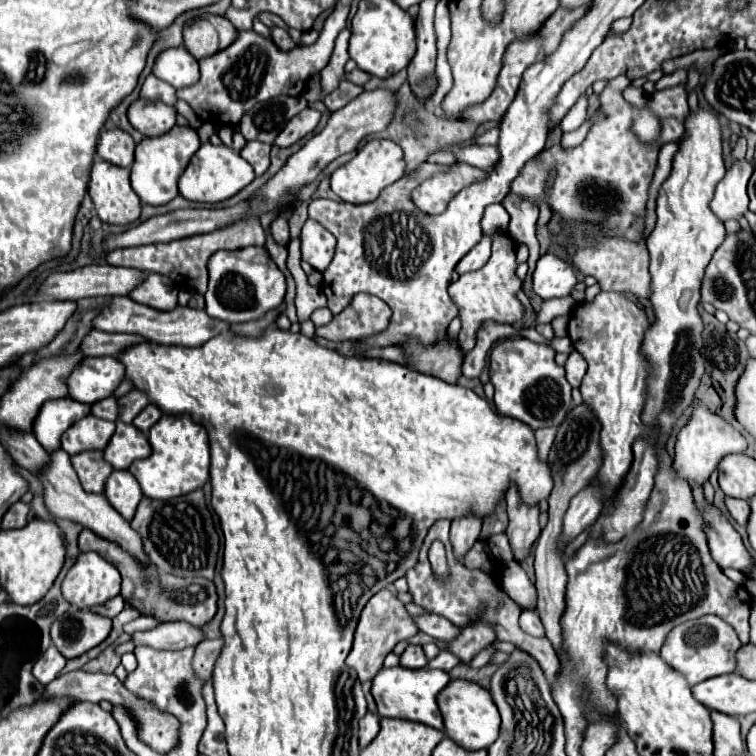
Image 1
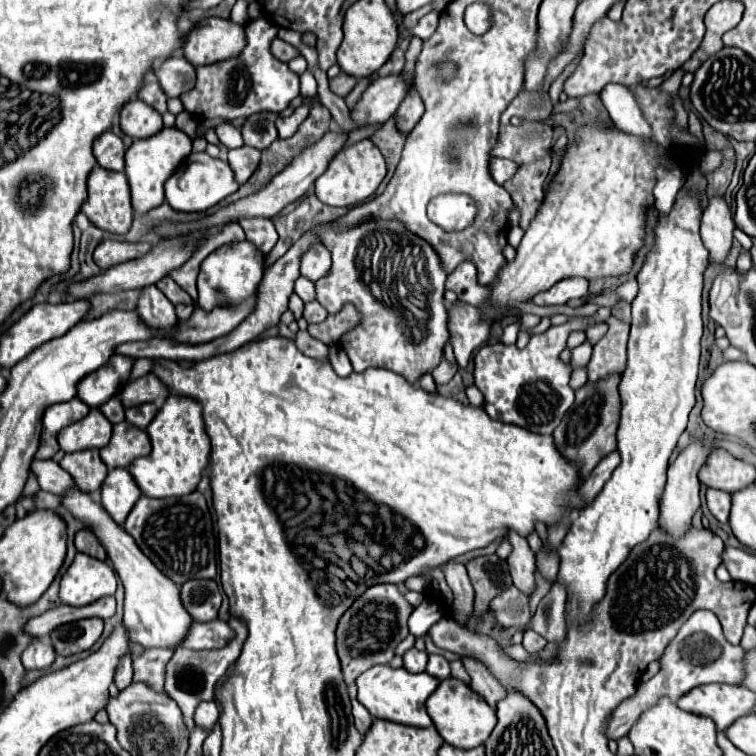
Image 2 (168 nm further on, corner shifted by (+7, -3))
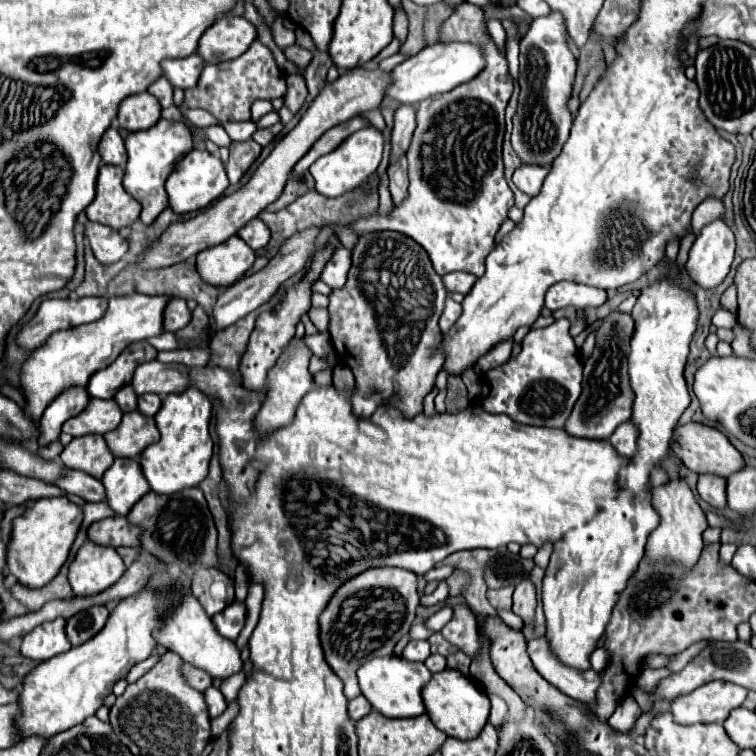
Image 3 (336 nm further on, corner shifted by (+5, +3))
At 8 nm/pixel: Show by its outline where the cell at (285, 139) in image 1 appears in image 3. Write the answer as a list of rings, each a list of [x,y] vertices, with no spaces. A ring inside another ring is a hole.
[[[299,72],[289,74],[289,76],[287,76],[285,104],[283,104],[283,108],[279,110],[281,124],[287,124],[287,122],[301,110],[305,98],[307,98],[307,84],[305,84],[303,74],[299,74]]]

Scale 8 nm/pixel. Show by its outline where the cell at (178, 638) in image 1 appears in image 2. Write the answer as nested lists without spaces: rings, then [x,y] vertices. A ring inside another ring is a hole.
[[[211,620],[211,622],[195,622],[187,634],[183,648],[193,648],[193,650],[213,650],[213,648],[223,648],[229,640],[233,640],[235,632],[229,628],[227,622],[223,620]]]

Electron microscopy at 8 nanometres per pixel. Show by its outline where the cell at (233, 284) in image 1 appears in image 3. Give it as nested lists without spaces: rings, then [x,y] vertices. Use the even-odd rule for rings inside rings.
[[[231,236],[223,244],[197,254],[197,272],[205,284],[227,288],[235,284],[253,262],[255,252],[239,236]]]

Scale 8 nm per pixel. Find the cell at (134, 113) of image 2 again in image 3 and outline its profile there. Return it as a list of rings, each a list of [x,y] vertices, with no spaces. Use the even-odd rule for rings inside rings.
[[[149,92],[133,94],[119,106],[119,124],[129,132],[147,130],[161,118],[161,106]]]

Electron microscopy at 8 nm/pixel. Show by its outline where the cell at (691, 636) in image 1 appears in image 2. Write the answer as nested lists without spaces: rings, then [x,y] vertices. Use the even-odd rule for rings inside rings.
[[[697,610],[681,626],[679,634],[673,638],[671,646],[663,654],[659,674],[653,676],[649,682],[639,684],[637,692],[629,696],[625,702],[621,702],[621,706],[617,706],[617,710],[609,720],[607,736],[619,740],[621,736],[629,734],[633,722],[637,722],[637,718],[653,704],[657,704],[657,700],[661,698],[669,698],[671,702],[677,702],[681,696],[685,696],[689,690],[697,686],[711,682],[723,682],[733,686],[733,684],[741,684],[743,678],[745,678],[745,650],[725,640],[717,616],[713,616],[709,610]]]

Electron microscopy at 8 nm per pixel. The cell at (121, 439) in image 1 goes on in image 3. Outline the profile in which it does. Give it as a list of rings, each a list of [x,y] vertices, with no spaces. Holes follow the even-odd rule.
[[[127,412],[121,424],[105,434],[105,442],[115,458],[137,458],[149,444],[159,442],[159,430],[153,418]]]

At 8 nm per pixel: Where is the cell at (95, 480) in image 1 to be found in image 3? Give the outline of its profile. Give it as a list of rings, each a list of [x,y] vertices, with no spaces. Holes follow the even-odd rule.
[[[87,434],[73,438],[69,446],[61,452],[61,462],[67,468],[83,470],[95,478],[101,478],[105,470],[113,464],[113,454],[109,452],[101,434]]]

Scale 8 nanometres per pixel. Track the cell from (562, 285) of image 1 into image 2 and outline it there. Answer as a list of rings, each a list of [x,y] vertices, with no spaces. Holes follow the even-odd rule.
[[[567,278],[549,290],[535,296],[535,304],[539,306],[561,306],[573,298],[585,298],[589,294],[589,282],[585,278]]]

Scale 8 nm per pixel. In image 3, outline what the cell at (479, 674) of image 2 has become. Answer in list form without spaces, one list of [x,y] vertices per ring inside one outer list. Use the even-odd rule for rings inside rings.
[[[489,694],[489,700],[491,700],[491,716],[489,716],[489,722],[495,728],[499,728],[505,722],[505,718],[507,718],[507,704],[497,694]]]

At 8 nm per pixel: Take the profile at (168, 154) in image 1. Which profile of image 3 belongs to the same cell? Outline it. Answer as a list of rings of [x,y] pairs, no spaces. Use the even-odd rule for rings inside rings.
[[[159,120],[149,130],[139,130],[135,134],[129,134],[125,140],[127,148],[127,166],[125,166],[125,178],[123,186],[125,190],[139,200],[141,204],[141,222],[151,224],[167,206],[167,192],[165,192],[165,180],[175,168],[175,164],[193,150],[193,134],[185,122],[171,122],[171,120]]]

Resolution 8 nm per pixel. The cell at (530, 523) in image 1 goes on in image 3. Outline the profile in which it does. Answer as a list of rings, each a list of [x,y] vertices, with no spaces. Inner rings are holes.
[[[523,580],[515,586],[513,594],[513,612],[523,618],[523,622],[531,622],[535,614],[535,584],[531,580]]]

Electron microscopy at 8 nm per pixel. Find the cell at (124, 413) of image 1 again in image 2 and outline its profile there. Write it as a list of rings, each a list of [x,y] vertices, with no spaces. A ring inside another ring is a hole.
[[[153,372],[127,382],[125,388],[121,390],[121,402],[125,408],[145,404],[145,402],[155,402],[159,398],[163,400],[167,396],[169,396],[169,388],[161,384],[161,380]]]

